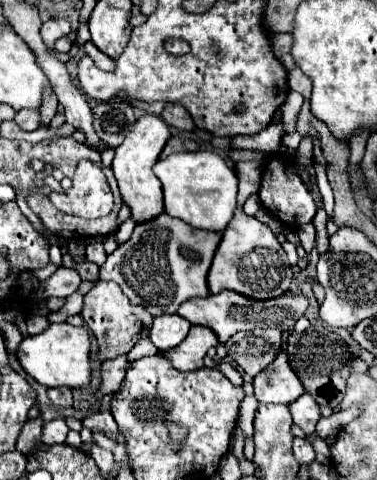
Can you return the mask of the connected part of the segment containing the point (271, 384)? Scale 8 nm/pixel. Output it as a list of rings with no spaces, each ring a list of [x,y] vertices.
[[[285,335],[285,345],[281,347],[281,353],[275,357],[275,361],[265,367],[255,379],[255,397],[259,403],[283,403],[289,405],[297,397],[305,393],[301,379],[297,373],[293,373],[293,367],[289,365],[287,357],[287,335]]]

